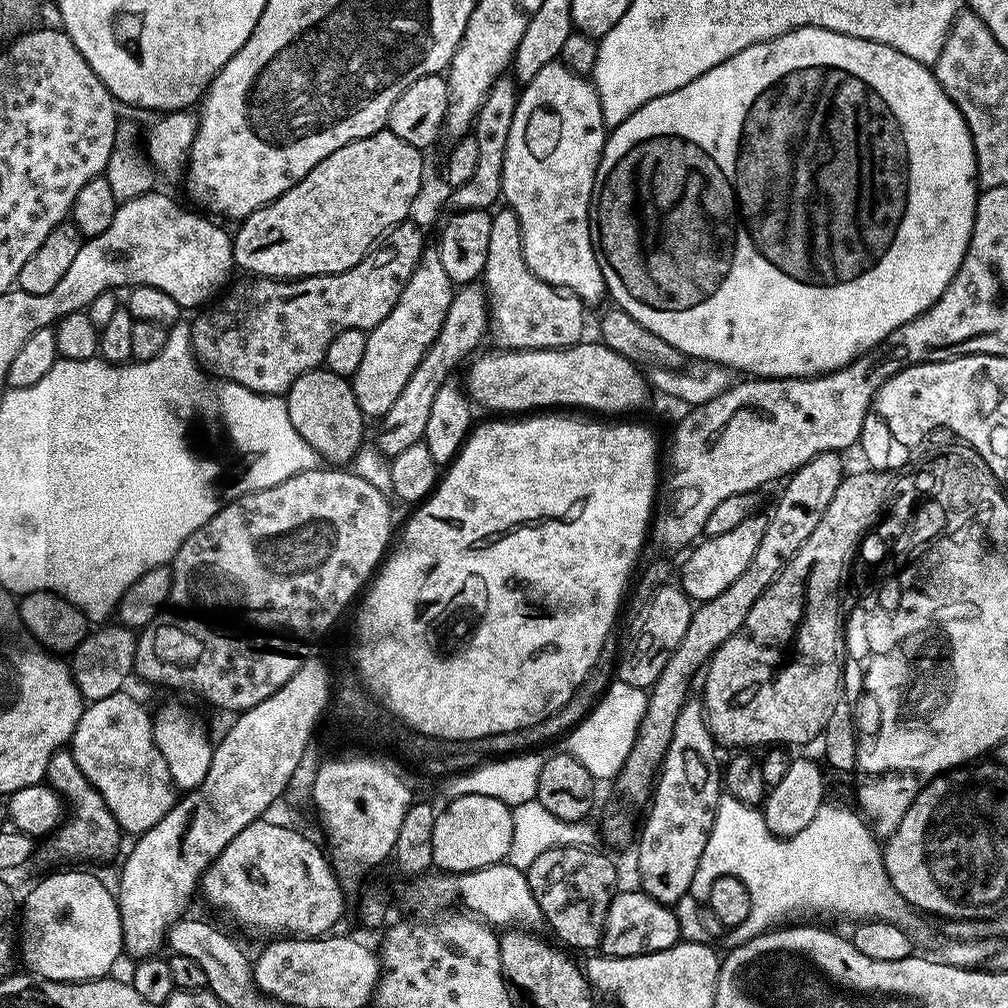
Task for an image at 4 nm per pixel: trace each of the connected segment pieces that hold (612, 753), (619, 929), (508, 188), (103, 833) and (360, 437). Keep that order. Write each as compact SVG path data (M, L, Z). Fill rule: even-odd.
M619 678L613 679L612 685L604 692L601 700L596 702L587 718L568 733L566 751L578 758L578 762L582 762L582 766L586 766L586 770L590 770L590 774L598 782L615 781L638 738L647 705L648 692L645 689L630 686Z
M617 891L610 902L610 910L606 914L599 951L606 956L641 956L658 950L666 950L681 939L682 920L679 918L681 919L669 905L650 898L645 892Z
M555 60L546 66L542 66L542 70L538 70L538 74L534 74L534 78L530 83L523 85L520 99L516 101L514 123L510 125L510 138L506 138L506 158L502 166L502 200L507 207L516 213L520 223L522 250L526 258L526 266L530 266L532 273L538 278L542 278L542 282L553 284L555 288L571 292L586 306L592 306L592 304L598 303L600 299L605 299L608 290L606 282L602 278L602 270L596 257L596 251L592 245L592 227L588 225L592 191L594 190L596 171L600 165L600 155L604 149L605 139L606 125L602 118L602 106L596 93L595 83L589 77L579 76L574 70L570 70L566 65L561 64L559 60Z
M71 751L55 752L46 766L44 780L60 796L64 797L66 815L64 823L47 837L42 844L44 856L52 866L76 866L79 860L112 860L120 848L122 833L110 806L102 802L102 794L90 786L90 778L82 774L78 762L74 762Z
M313 368L302 374L289 386L286 393L290 422L306 442L320 455L321 461L332 466L344 466L355 461L364 440L366 417L354 398L351 383L345 377L325 370Z

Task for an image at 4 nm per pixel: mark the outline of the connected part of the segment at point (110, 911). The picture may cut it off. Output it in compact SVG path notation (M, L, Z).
M52 870L49 876L44 876L28 892L28 897L22 900L22 911L18 916L18 956L24 959L29 973L39 976L42 980L60 980L63 984L75 984L82 980L99 980L109 975L108 967L112 964L112 932L114 936L114 892L107 888L96 876L80 870Z

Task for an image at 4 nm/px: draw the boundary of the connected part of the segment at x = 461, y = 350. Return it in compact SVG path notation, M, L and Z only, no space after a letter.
M476 282L457 287L450 302L450 310L446 310L446 322L442 322L442 330L438 330L438 338L434 338L430 350L426 350L422 362L418 364L418 370L410 374L410 382L402 386L402 394L394 398L394 406L390 406L390 410L386 410L379 421L380 433L374 440L374 446L384 457L402 454L406 446L414 446L423 441L426 421L430 419L430 410L438 390L449 383L451 376L448 375L477 351L475 348L486 340L489 332L490 305L487 291Z

